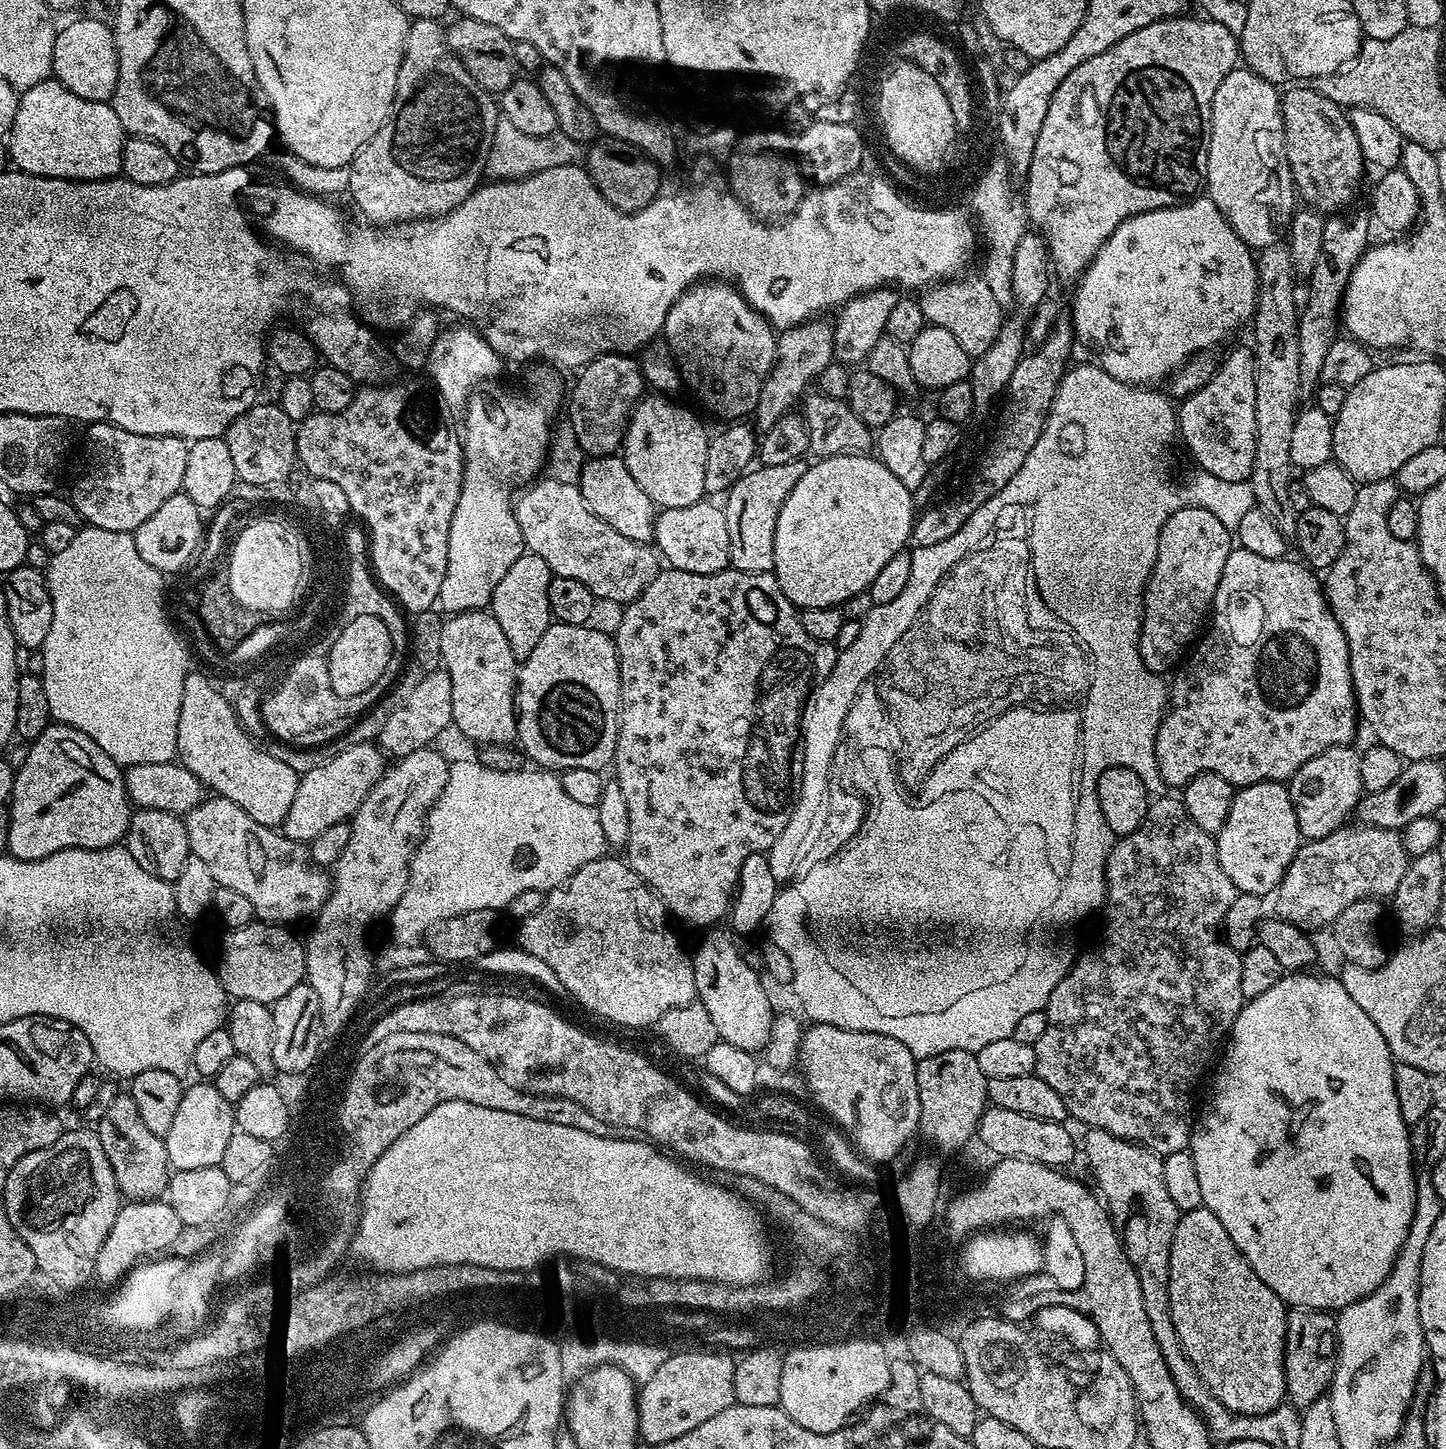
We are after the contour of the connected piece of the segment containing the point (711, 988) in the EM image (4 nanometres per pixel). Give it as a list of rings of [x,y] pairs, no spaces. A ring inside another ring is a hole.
[[[720,930],[705,931],[696,952],[691,953],[698,1003],[706,1006],[720,1040],[738,1046],[738,1050],[763,1053],[772,1037],[772,1000],[760,981],[761,973],[748,965],[739,947],[736,949],[737,941],[727,931],[716,931]]]

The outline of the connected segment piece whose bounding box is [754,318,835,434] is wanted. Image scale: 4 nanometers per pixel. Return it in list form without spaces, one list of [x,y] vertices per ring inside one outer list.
[[[813,318],[793,328],[783,329],[776,338],[776,357],[768,376],[762,382],[762,390],[758,394],[755,427],[761,433],[771,430],[783,416],[791,413],[798,401],[813,387],[814,381],[823,375],[829,364],[835,359],[833,350],[833,332],[831,323],[822,318]]]

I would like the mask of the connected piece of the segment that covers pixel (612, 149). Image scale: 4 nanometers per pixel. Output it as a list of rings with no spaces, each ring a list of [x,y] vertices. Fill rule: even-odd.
[[[600,138],[587,149],[586,167],[588,176],[594,186],[614,206],[623,212],[637,212],[642,210],[657,196],[661,195],[660,172],[661,165],[651,160],[645,152],[621,140]]]

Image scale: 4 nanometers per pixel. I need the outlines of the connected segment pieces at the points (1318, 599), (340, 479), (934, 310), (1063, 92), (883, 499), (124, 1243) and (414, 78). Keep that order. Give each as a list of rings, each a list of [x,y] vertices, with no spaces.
[[[1233,547],[1230,558],[1226,558],[1226,566],[1222,569],[1222,582],[1218,582],[1218,590],[1214,594],[1210,623],[1203,635],[1195,641],[1194,647],[1187,653],[1183,663],[1175,669],[1174,675],[1171,677],[1173,680],[1170,680],[1170,703],[1158,726],[1157,738],[1154,742],[1158,769],[1169,789],[1183,789],[1184,785],[1189,784],[1194,777],[1203,772],[1222,774],[1222,778],[1226,778],[1226,782],[1230,782],[1233,786],[1266,782],[1267,780],[1288,782],[1300,767],[1306,762],[1310,762],[1310,758],[1322,754],[1322,750],[1353,743],[1352,739],[1356,736],[1356,724],[1358,725],[1358,709],[1356,692],[1352,688],[1348,639],[1346,634],[1342,634],[1342,626],[1338,626],[1332,613],[1332,607],[1324,597],[1321,581],[1318,576],[1316,580],[1316,576],[1317,573],[1313,569],[1300,562],[1295,564],[1291,558],[1282,560],[1262,558],[1245,548]]]
[[[396,384],[393,388],[380,388],[381,386],[364,386],[356,393],[356,397],[341,412],[316,412],[299,421],[296,429],[296,458],[301,469],[309,472],[309,477],[326,478],[335,482],[340,490],[346,494],[346,502],[349,509],[364,519],[363,527],[370,537],[370,564],[374,569],[374,576],[382,585],[384,591],[390,594],[392,600],[399,605],[405,613],[415,614],[427,612],[440,599],[442,590],[442,578],[446,578],[446,566],[448,565],[448,543],[450,542],[450,518],[454,518],[454,510],[458,506],[458,498],[462,494],[462,482],[464,481],[464,446],[461,437],[452,429],[448,421],[449,413],[446,405],[435,391],[427,387],[419,388],[416,384]]]
[[[976,274],[967,276],[948,278],[943,282],[925,287],[919,302],[925,321],[931,327],[950,330],[958,346],[962,346],[962,350],[966,350],[968,356],[977,358],[986,354],[999,336],[1002,325],[1002,317],[1000,318],[1002,306],[994,298],[994,290],[990,290],[984,279]]]
[[[1188,15],[1165,16],[1158,22],[1150,22],[1150,26],[1142,26],[1142,30],[1134,30],[1134,34],[1110,46],[1110,50],[1098,54],[1098,58],[1082,62],[1078,70],[1070,70],[1066,82],[1062,82],[1062,86],[1054,90],[1054,98],[1050,98],[1050,108],[1046,110],[1046,118],[1042,121],[1042,132],[1038,134],[1038,142],[1034,145],[1034,158],[1030,158],[1030,170],[1026,177],[1028,185],[1022,189],[1022,197],[1035,231],[1043,236],[1047,244],[1055,275],[1057,272],[1064,280],[1079,281],[1100,247],[1128,217],[1159,208],[1173,208],[1176,204],[1187,204],[1205,187],[1204,171],[1210,146],[1210,110],[1214,106],[1214,93],[1218,91],[1222,78],[1237,68],[1241,59],[1240,42],[1237,33],[1226,30],[1226,26],[1218,26],[1218,22],[1207,18],[1195,20]]]
[[[853,454],[851,456],[825,456],[817,461],[817,464],[814,462],[808,464],[806,474],[798,478],[798,486],[790,490],[782,506],[782,514],[778,514],[778,530],[774,530],[774,575],[782,594],[786,594],[786,598],[791,604],[795,604],[797,609],[814,606],[830,606],[831,608],[843,606],[850,598],[854,598],[854,594],[869,591],[873,587],[871,584],[879,578],[880,571],[903,550],[904,543],[907,545],[912,538],[913,489],[905,481],[894,478],[894,474],[886,470],[886,466],[880,459],[872,454]]]
[[[163,1199],[121,1203],[114,1226],[110,1226],[110,1234],[106,1234],[102,1250],[98,1250],[96,1272],[109,1272],[116,1278],[123,1277],[129,1269],[136,1267],[138,1258],[152,1258],[163,1253],[177,1237],[181,1227],[178,1214],[174,1214],[174,1210]]]
[[[412,20],[392,113],[352,159],[347,195],[372,226],[445,216],[485,179],[497,119],[493,93],[487,92],[448,48],[441,21]]]

